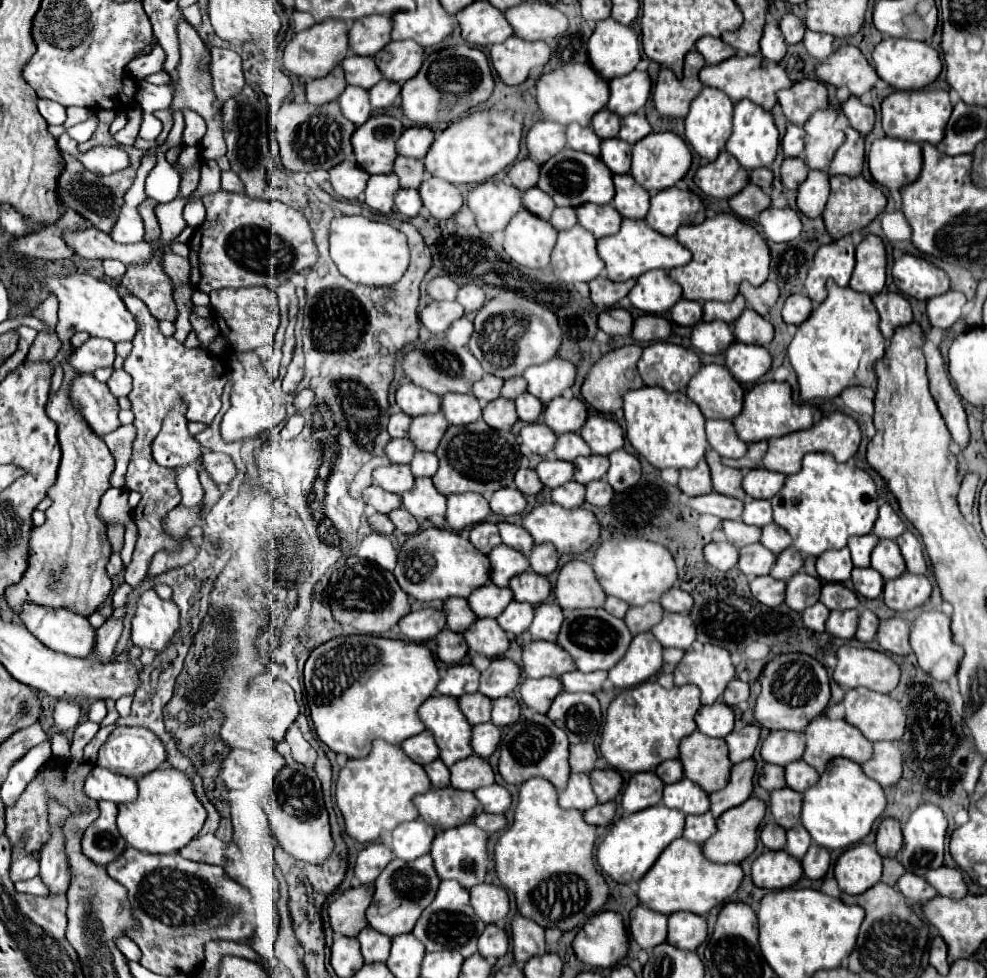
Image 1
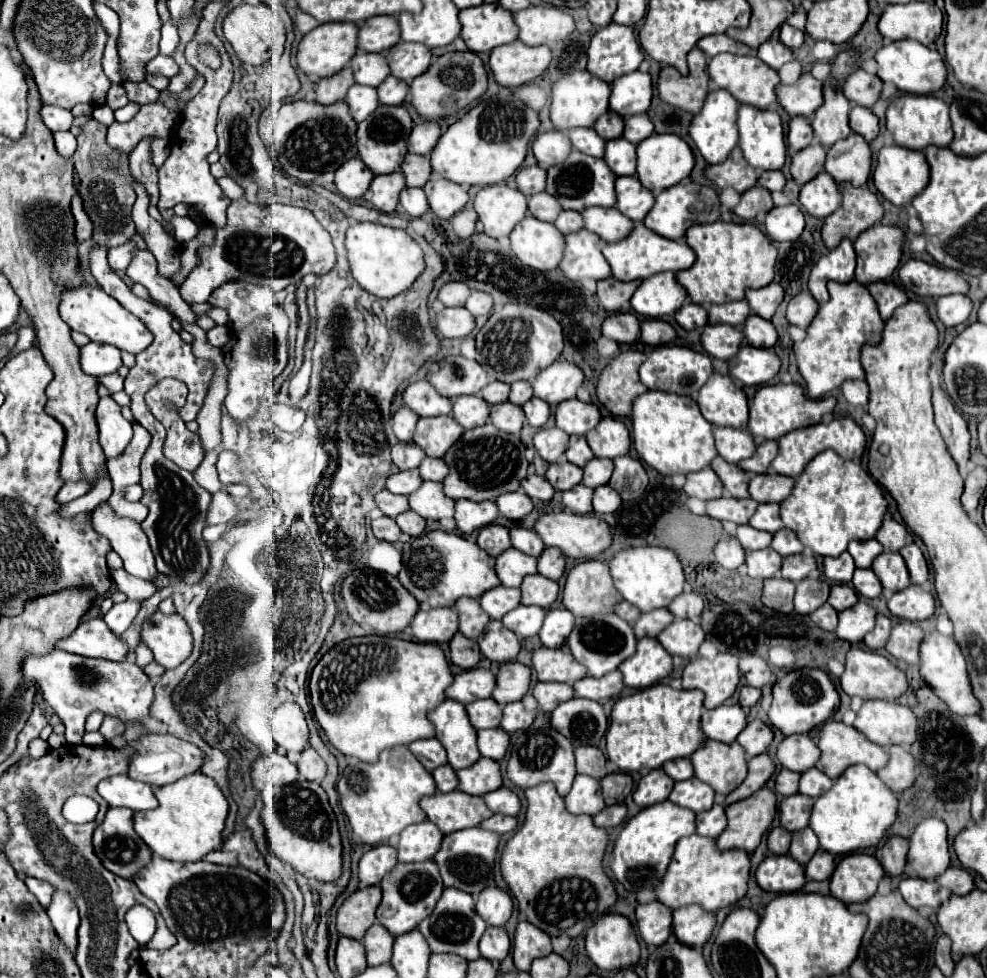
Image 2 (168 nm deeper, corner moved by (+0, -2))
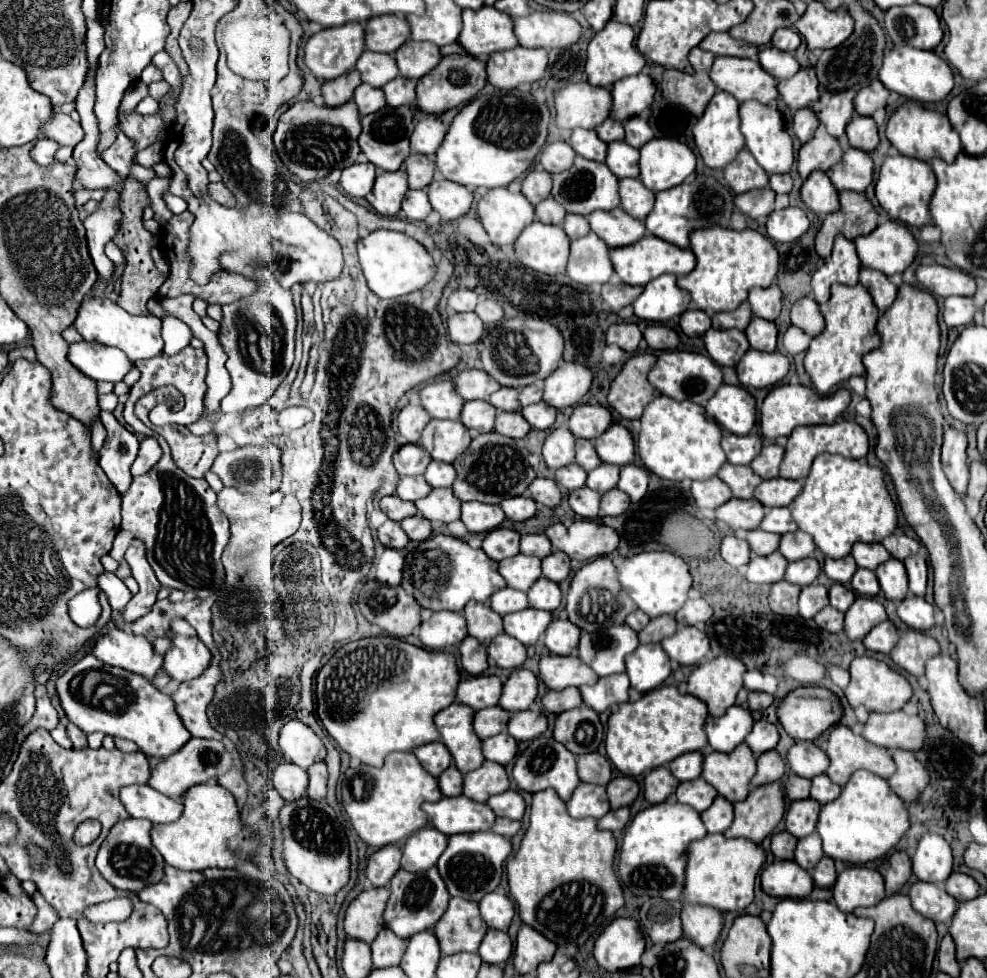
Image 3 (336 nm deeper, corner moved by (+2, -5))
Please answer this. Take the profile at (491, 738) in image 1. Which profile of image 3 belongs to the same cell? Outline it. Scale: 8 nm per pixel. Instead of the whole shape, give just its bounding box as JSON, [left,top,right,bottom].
[483,732,519,766]

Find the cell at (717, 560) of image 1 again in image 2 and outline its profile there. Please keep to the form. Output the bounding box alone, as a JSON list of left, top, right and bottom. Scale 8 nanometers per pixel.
[715,537,745,571]

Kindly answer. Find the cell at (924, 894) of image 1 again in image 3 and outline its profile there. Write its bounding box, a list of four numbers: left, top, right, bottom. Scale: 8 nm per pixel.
[909,882,957,922]

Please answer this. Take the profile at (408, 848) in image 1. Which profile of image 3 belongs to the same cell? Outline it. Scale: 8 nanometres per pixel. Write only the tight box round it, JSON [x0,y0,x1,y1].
[401,828,449,872]

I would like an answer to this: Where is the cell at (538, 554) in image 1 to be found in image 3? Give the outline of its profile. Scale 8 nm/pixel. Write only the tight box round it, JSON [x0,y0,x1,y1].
[543,550,571,582]

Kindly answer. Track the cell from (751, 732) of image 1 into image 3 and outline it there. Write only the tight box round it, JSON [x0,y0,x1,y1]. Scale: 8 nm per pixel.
[745,720,779,756]

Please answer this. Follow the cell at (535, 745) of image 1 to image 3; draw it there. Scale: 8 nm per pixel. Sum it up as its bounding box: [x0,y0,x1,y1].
[513,736,579,800]

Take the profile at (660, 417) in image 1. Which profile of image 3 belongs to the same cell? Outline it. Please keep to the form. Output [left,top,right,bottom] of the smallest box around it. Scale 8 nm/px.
[637,396,727,482]

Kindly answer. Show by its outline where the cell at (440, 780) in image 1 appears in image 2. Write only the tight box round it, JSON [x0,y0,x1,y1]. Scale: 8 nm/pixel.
[433,765,459,793]

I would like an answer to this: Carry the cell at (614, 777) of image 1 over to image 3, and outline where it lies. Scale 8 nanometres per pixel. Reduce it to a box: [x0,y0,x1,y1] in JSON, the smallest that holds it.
[607,776,639,810]

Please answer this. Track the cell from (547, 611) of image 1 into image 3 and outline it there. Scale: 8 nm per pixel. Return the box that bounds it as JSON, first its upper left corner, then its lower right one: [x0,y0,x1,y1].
[545,620,579,656]

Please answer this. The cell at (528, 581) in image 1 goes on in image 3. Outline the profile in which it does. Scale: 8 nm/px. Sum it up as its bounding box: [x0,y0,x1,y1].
[527,576,561,612]

